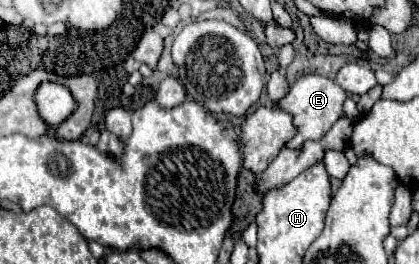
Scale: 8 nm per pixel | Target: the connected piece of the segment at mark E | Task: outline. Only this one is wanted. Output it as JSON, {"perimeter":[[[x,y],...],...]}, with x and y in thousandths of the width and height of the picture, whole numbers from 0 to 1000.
{"perimeter":[[[733,280],[714,295],[690,356],[661,394],[671,417],[699,432],[699,462],[709,470],[709,508],[699,530],[690,530],[690,561],[714,561],[728,530],[761,530],[814,439],[819,439],[819,386],[828,371],[828,348],[804,326],[795,303],[766,288],[766,280]]]}

